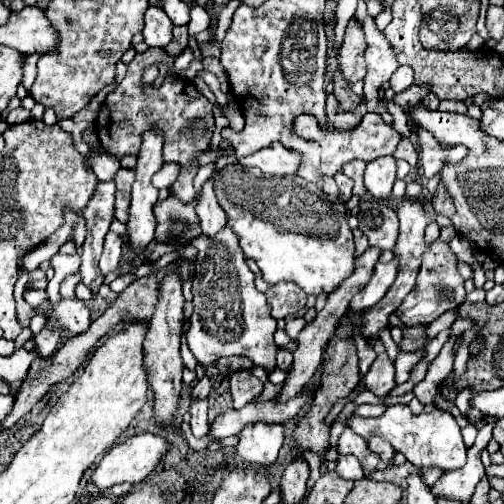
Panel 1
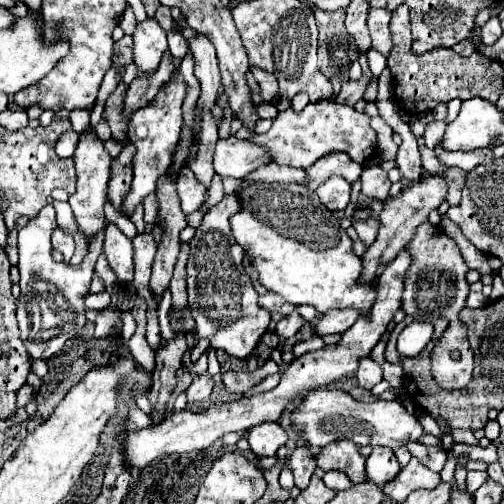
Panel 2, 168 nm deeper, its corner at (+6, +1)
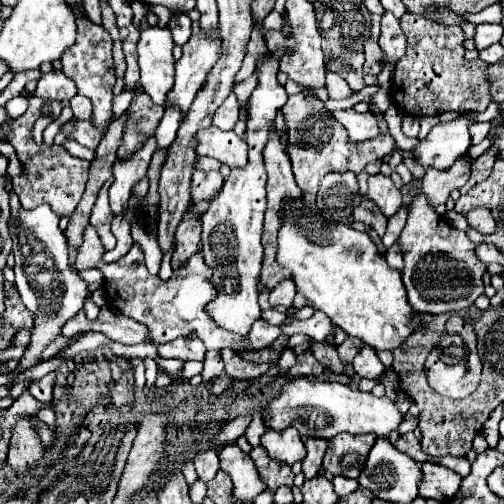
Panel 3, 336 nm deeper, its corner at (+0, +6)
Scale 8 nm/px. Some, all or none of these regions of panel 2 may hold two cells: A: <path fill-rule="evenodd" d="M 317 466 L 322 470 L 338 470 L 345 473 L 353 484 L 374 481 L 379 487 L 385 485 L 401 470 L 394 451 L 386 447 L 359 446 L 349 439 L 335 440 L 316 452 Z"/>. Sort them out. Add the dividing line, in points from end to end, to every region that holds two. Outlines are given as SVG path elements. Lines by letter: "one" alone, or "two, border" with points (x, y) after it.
A: two, border (372, 447), (364, 463), (367, 480)

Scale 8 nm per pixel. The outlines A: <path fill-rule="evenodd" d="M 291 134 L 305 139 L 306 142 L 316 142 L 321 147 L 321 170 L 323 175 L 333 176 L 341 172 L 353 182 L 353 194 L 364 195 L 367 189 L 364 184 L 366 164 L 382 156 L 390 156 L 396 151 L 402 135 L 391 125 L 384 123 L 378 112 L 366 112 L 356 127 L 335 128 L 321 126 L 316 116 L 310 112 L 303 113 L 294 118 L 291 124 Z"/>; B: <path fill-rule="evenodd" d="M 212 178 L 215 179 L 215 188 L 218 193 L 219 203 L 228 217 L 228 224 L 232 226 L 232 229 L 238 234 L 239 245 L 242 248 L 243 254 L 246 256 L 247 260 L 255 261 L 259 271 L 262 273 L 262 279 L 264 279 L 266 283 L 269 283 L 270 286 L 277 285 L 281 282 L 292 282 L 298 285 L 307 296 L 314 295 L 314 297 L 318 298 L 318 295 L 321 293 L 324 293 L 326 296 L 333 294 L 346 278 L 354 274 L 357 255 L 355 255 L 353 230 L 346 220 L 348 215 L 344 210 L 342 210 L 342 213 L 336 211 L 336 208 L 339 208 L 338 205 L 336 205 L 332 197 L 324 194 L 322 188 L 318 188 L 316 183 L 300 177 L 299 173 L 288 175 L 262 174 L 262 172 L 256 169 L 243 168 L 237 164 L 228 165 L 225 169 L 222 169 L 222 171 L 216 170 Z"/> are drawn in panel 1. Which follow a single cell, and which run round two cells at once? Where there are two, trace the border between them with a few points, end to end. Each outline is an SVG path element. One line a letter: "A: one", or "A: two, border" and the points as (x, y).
A: two, border (367, 163), (358, 158), (353, 158), (340, 167), (341, 171)
B: one

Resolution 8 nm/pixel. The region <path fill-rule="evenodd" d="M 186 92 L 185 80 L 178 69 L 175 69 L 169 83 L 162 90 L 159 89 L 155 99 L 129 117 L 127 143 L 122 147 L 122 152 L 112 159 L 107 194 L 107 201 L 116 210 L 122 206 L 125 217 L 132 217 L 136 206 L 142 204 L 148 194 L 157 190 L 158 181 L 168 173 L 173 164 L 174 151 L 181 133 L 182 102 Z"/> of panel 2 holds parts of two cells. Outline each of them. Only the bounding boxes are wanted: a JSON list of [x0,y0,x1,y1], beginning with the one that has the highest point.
[[122,69,186,217],[107,142,135,210]]

